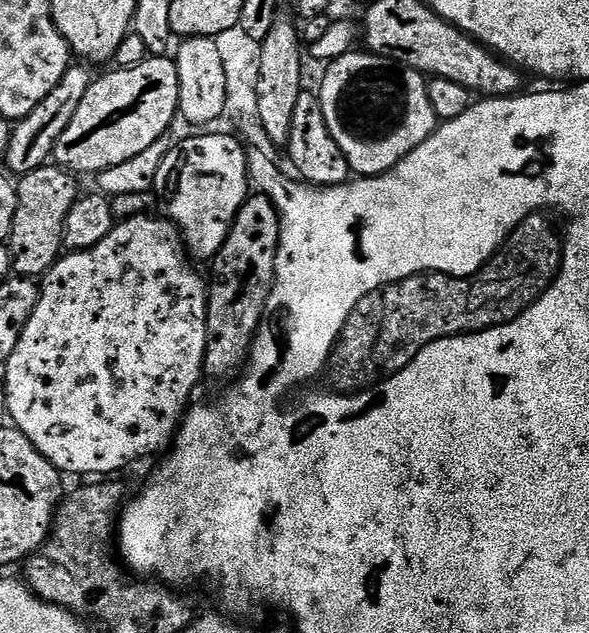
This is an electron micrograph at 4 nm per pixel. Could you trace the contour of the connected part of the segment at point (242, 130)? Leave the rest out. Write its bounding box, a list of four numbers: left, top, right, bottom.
[215,26,281,163]

